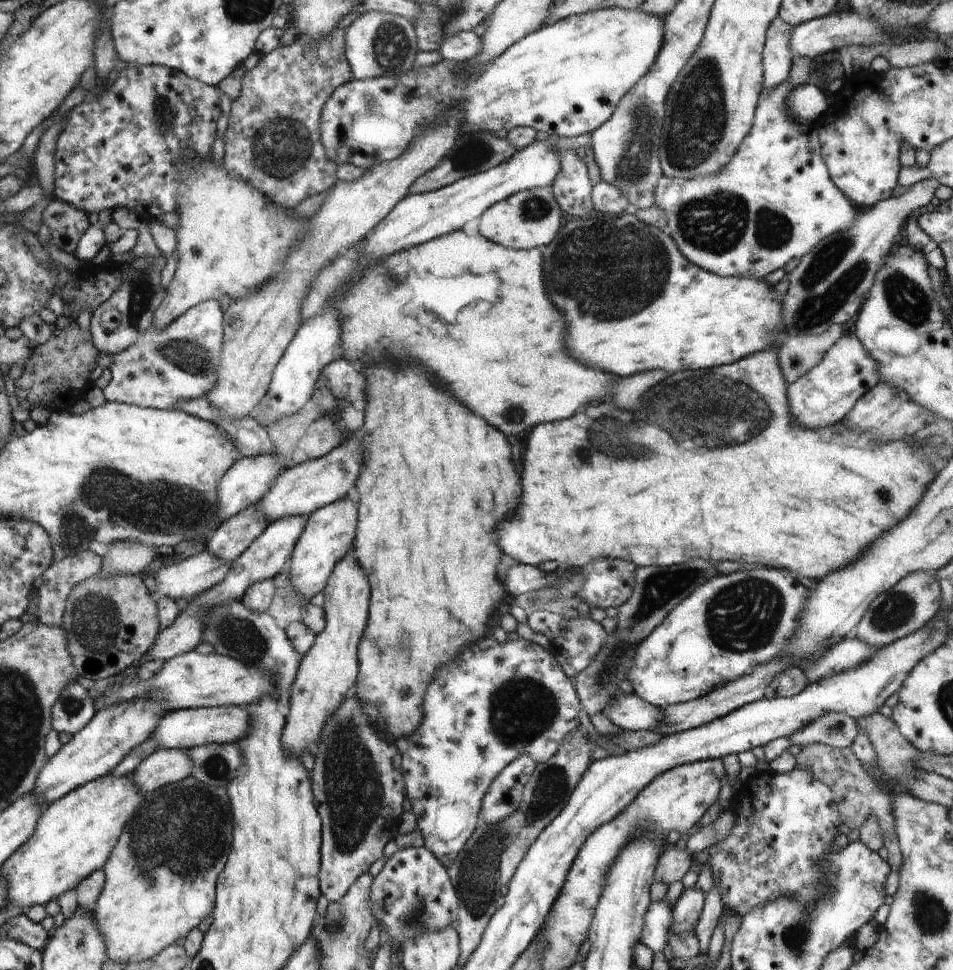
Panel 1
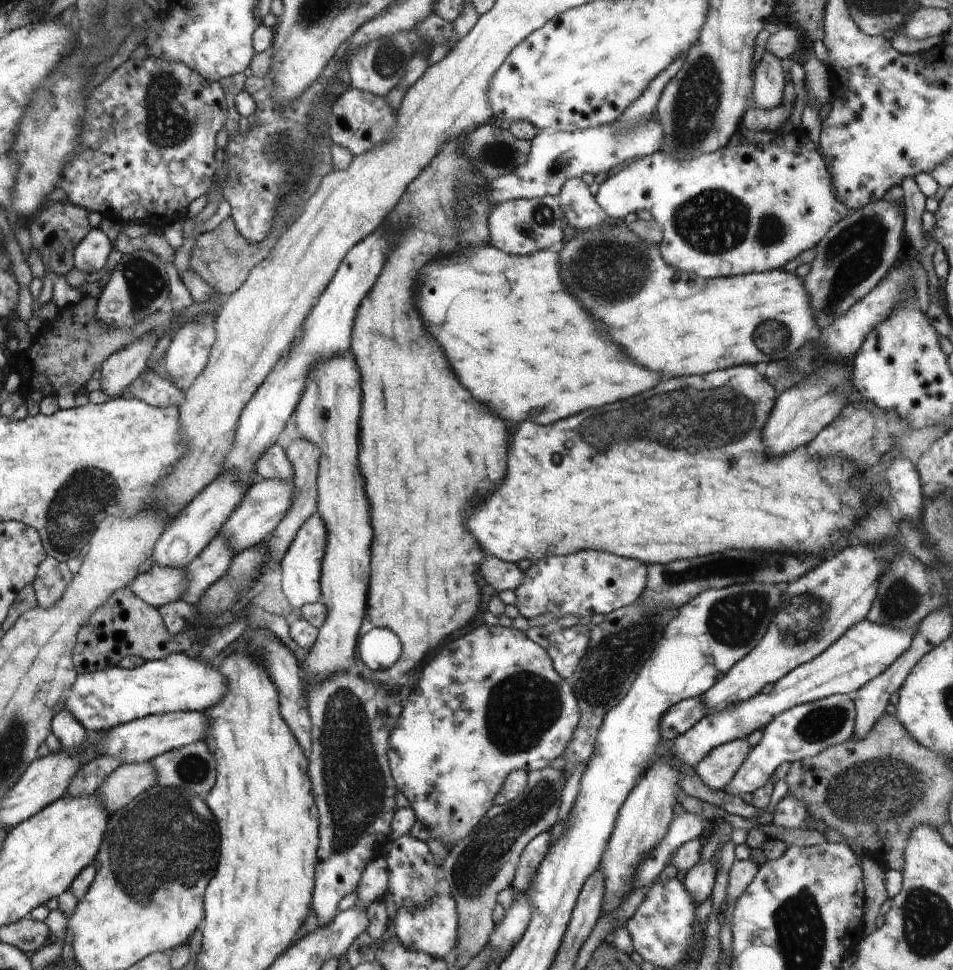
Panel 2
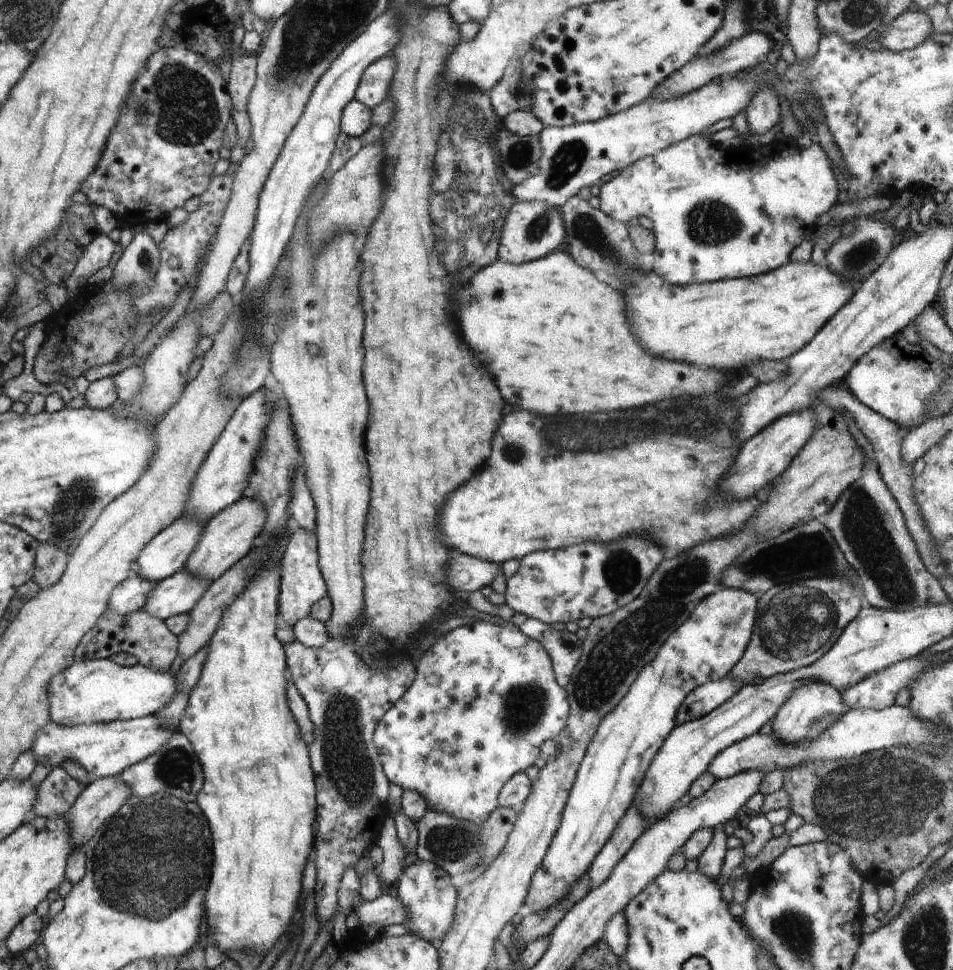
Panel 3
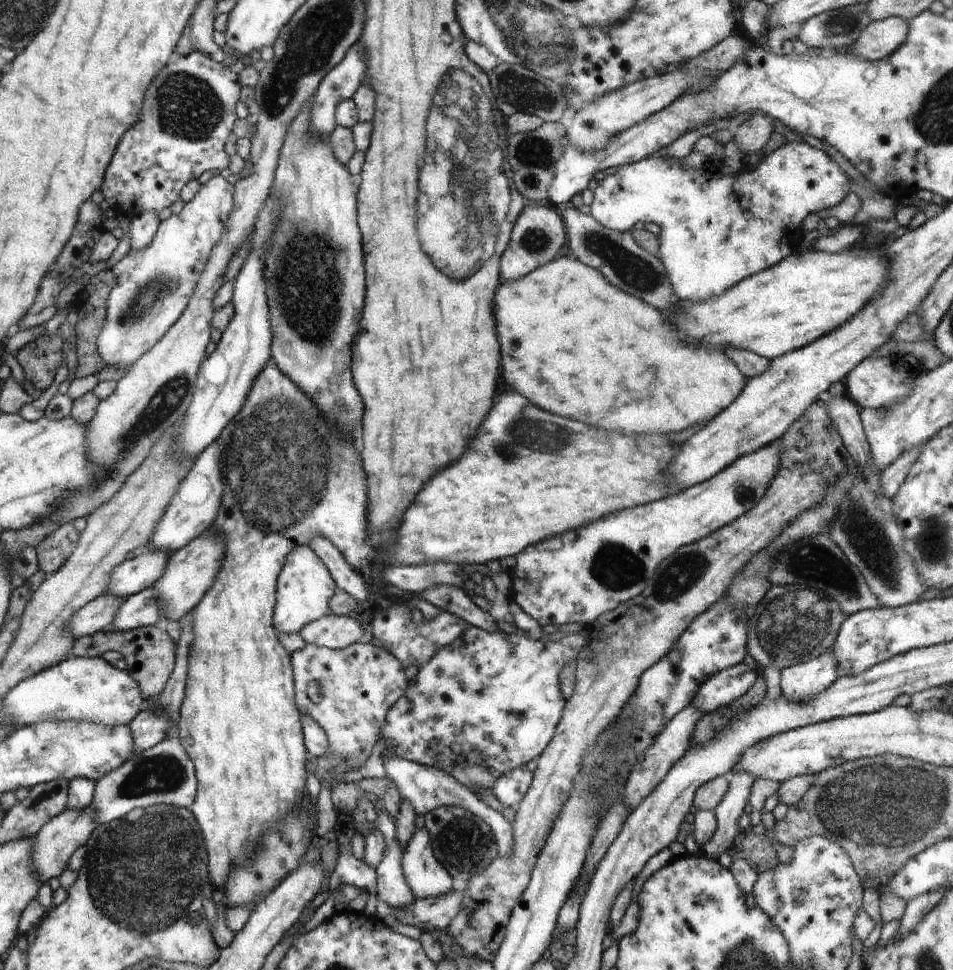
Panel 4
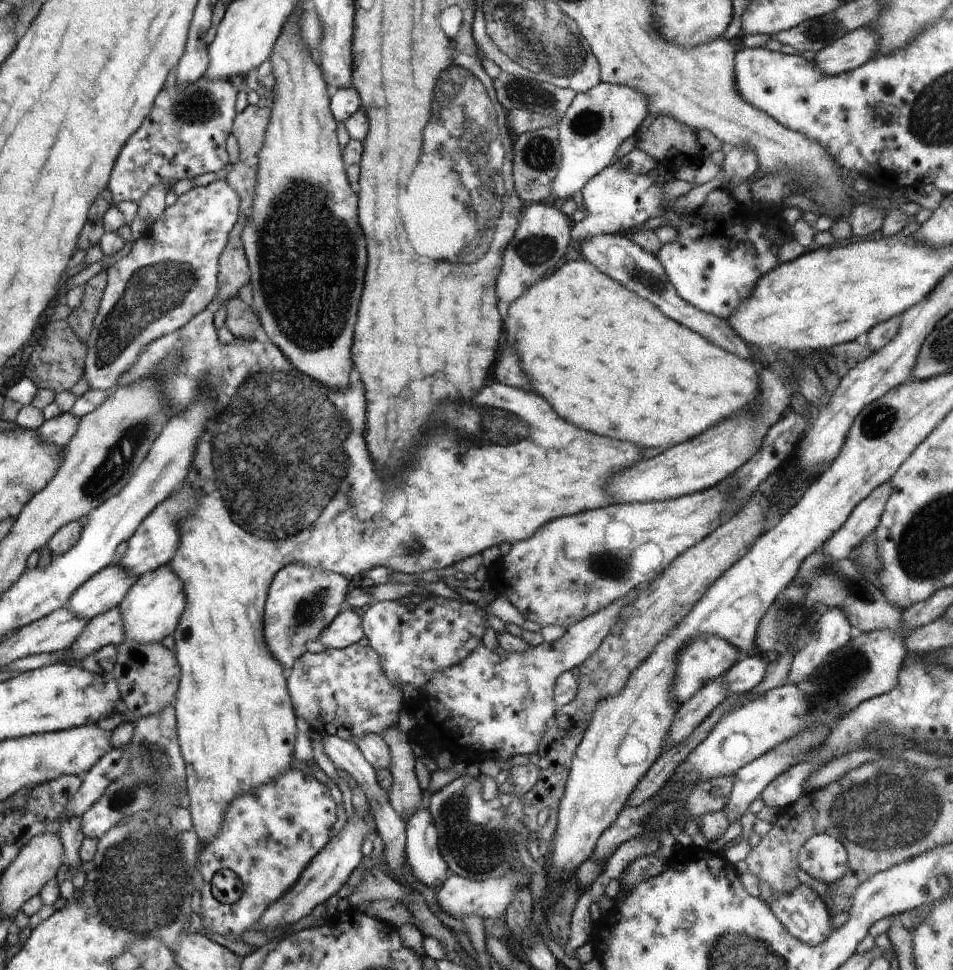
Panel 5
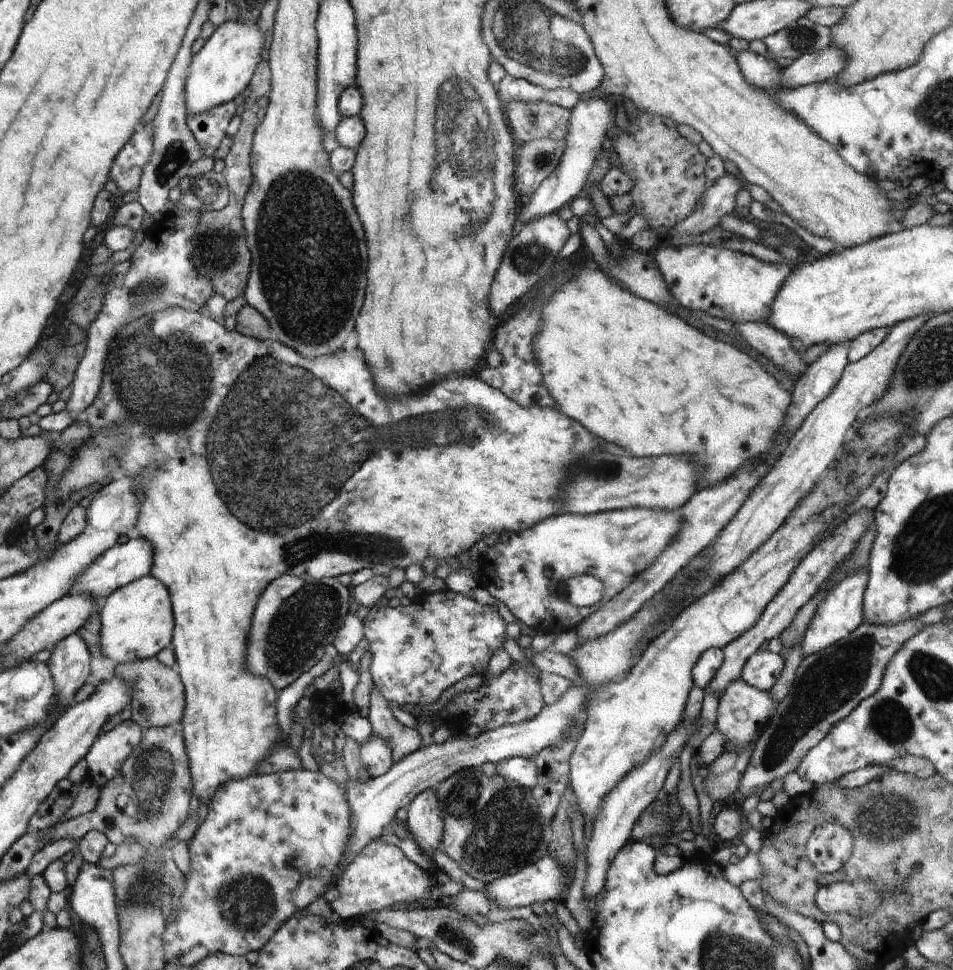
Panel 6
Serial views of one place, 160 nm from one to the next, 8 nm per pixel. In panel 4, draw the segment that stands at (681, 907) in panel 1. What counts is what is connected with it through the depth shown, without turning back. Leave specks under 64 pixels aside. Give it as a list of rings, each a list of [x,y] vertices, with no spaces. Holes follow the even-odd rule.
[[[734,773],[728,776],[729,787],[722,800],[715,806],[716,830],[712,838],[700,846],[701,853],[709,859],[718,860],[722,852],[735,847],[734,838],[740,835],[738,820],[748,803],[750,788],[755,778],[746,773]]]

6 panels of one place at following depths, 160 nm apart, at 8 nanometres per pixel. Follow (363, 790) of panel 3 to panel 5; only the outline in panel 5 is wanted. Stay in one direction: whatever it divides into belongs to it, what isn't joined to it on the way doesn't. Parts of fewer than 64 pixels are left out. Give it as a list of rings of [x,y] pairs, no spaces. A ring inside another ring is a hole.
[[[354,643],[343,649],[325,648],[320,653],[308,651],[288,672],[288,692],[291,692],[295,711],[302,720],[309,722],[310,728],[315,732],[357,743],[367,734],[383,735],[387,730],[398,727],[400,711],[406,706],[402,690],[388,680],[378,653],[370,645]]]

